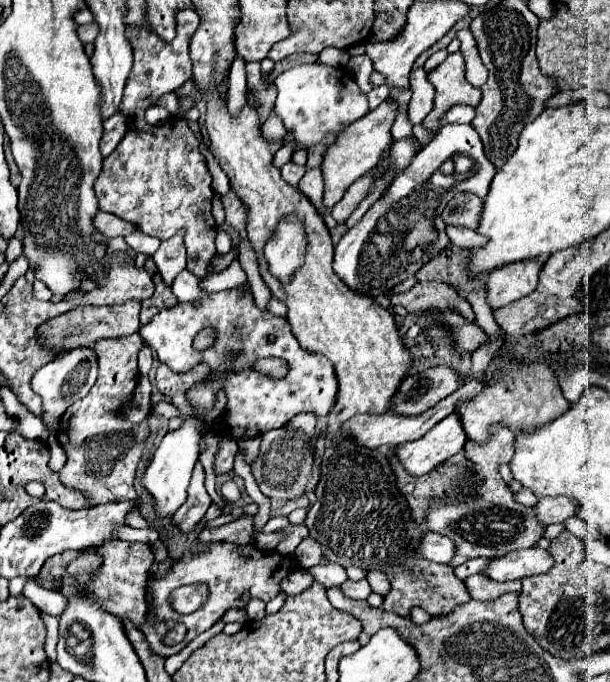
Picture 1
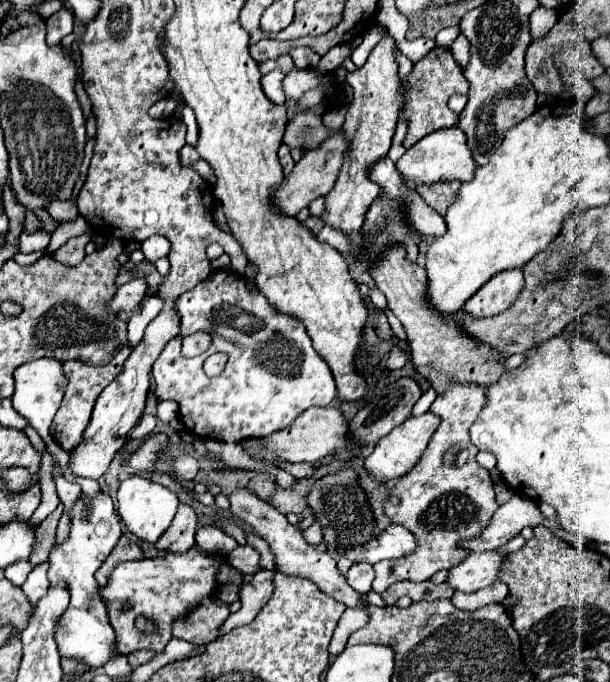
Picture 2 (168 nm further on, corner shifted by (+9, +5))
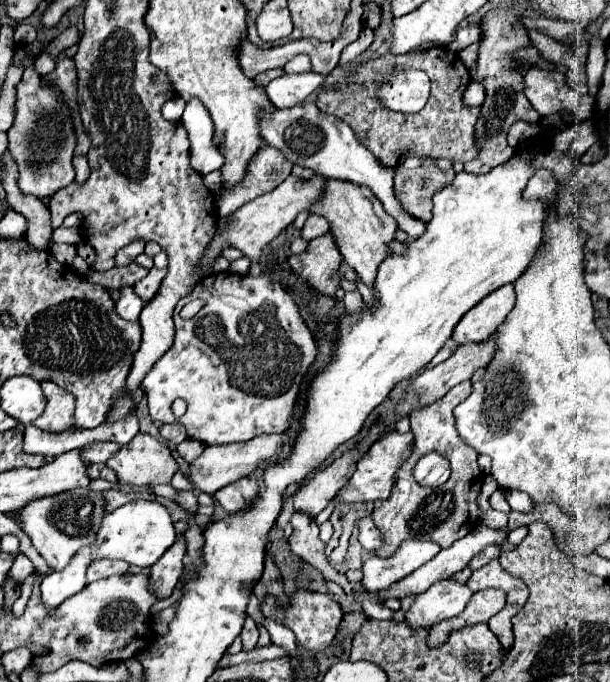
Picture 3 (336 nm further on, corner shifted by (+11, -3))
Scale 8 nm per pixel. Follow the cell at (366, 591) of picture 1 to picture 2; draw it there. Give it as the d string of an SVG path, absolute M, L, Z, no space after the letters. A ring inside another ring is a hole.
M368 562L354 564L354 566L350 568L350 572L346 574L346 578L348 578L348 584L350 584L358 594L370 592L370 590L372 590L372 580L374 580L374 568L372 568L372 564L368 564Z

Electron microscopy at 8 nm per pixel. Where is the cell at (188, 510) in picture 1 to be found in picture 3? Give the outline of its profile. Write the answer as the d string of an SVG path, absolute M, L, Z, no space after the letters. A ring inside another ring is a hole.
M184 534L176 536L176 542L162 554L162 558L150 570L150 590L160 598L172 594L178 578L184 572L184 556L186 556L186 538Z

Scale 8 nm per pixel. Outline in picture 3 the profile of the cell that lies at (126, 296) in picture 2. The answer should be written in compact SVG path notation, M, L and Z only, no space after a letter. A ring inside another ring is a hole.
M152 268L146 278L142 278L140 282L134 284L134 292L136 292L144 302L148 302L148 300L156 294L156 290L158 290L158 286L160 286L160 282L162 282L164 276L166 276L166 270L154 270L154 268Z

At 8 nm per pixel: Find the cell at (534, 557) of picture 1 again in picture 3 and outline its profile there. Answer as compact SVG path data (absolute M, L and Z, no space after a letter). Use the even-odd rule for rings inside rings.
M444 578L430 586L406 612L408 624L412 628L434 626L446 618L460 614L472 598L472 590L466 582L458 582L454 578Z

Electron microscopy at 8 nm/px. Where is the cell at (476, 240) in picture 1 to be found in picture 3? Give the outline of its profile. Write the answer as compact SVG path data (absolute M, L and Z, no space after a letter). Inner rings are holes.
M314 102L294 106L292 110L272 110L262 118L262 138L266 144L280 150L290 162L310 168L326 178L336 178L344 182L354 182L372 190L372 194L384 204L384 210L398 222L412 240L426 232L426 224L404 212L402 202L394 192L394 168L384 166L370 150L366 150L354 136L354 132L332 114L324 114Z

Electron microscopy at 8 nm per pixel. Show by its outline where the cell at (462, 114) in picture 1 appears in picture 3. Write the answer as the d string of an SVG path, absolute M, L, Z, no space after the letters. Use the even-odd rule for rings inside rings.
M470 82L464 92L464 106L480 106L484 100L484 88L478 82Z

